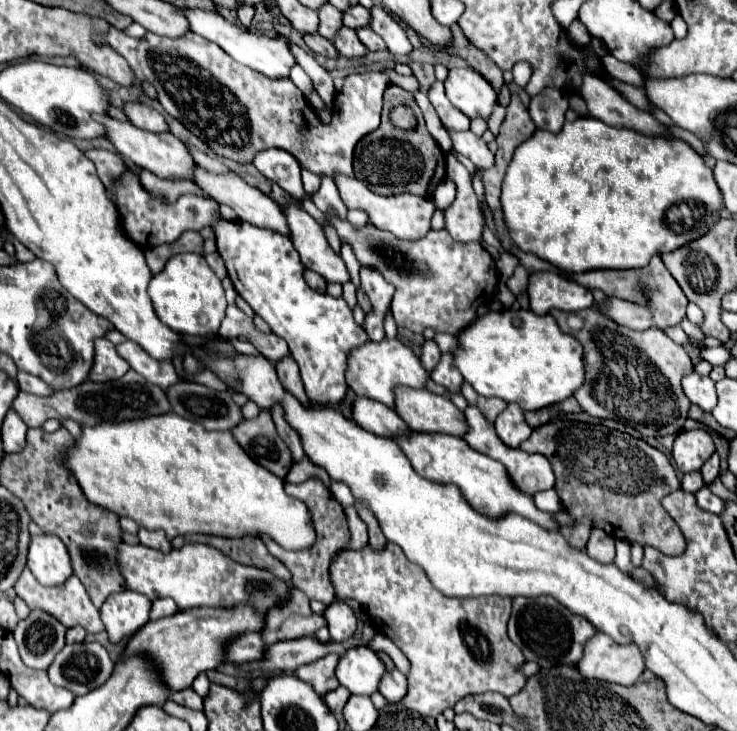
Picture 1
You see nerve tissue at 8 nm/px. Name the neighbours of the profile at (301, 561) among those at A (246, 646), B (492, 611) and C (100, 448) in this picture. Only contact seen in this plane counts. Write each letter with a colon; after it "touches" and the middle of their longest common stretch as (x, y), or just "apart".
A: apart
B: touches (330, 575)
C: touches (310, 518)

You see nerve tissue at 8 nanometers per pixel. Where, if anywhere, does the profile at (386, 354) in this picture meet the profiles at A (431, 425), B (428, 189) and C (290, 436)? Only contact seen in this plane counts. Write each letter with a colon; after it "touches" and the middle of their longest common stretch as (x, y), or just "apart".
A: touches (403, 385)
B: apart
C: apart

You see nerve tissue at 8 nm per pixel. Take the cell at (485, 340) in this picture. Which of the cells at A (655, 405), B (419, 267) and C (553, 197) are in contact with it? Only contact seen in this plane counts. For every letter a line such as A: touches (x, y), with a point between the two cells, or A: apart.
A: touches (578, 344)
B: touches (466, 325)
C: apart

